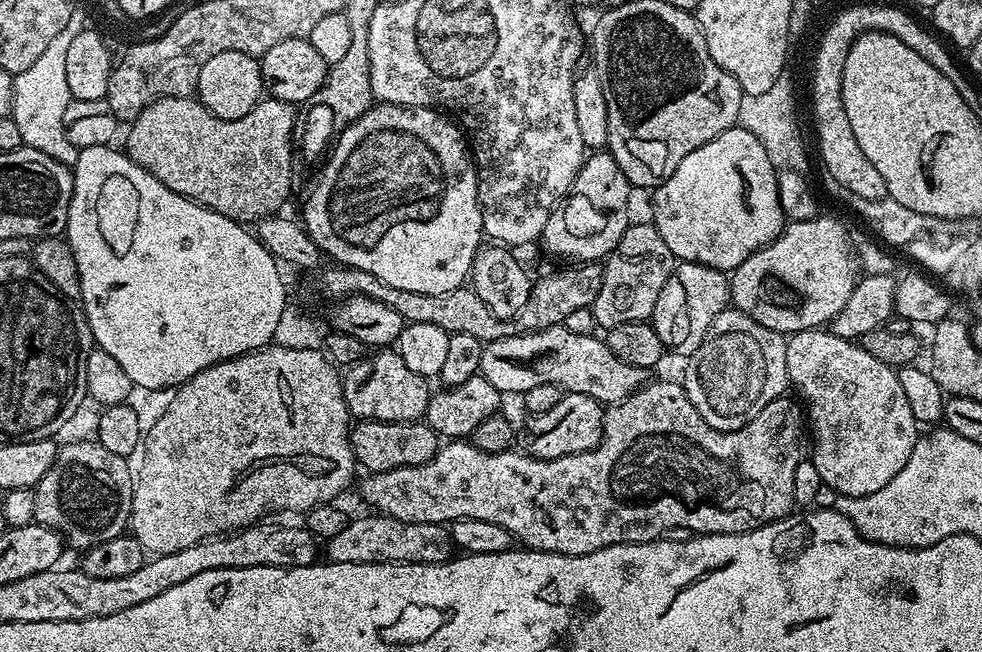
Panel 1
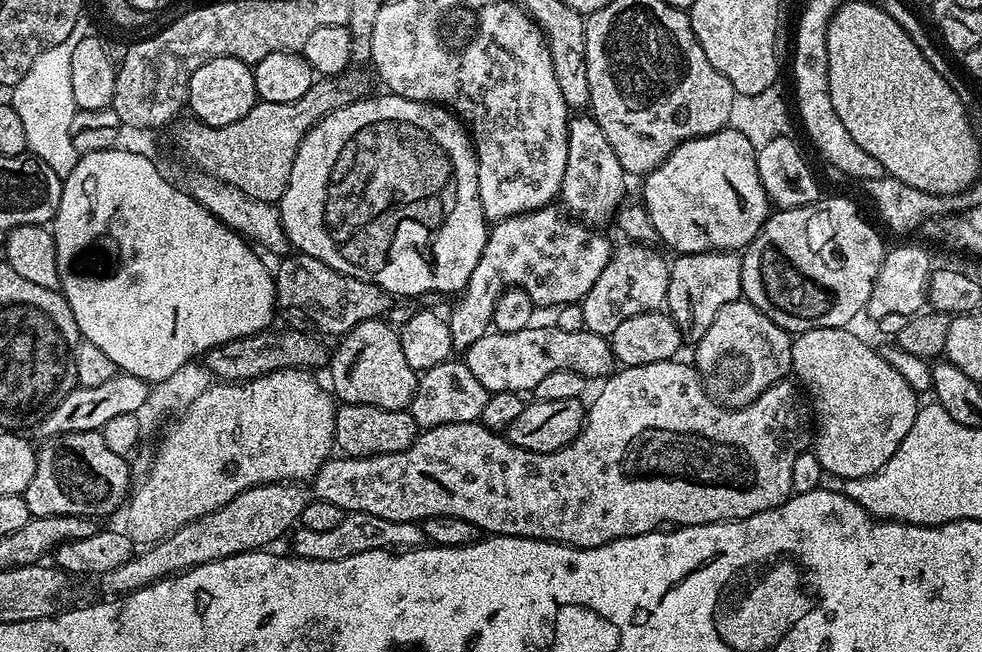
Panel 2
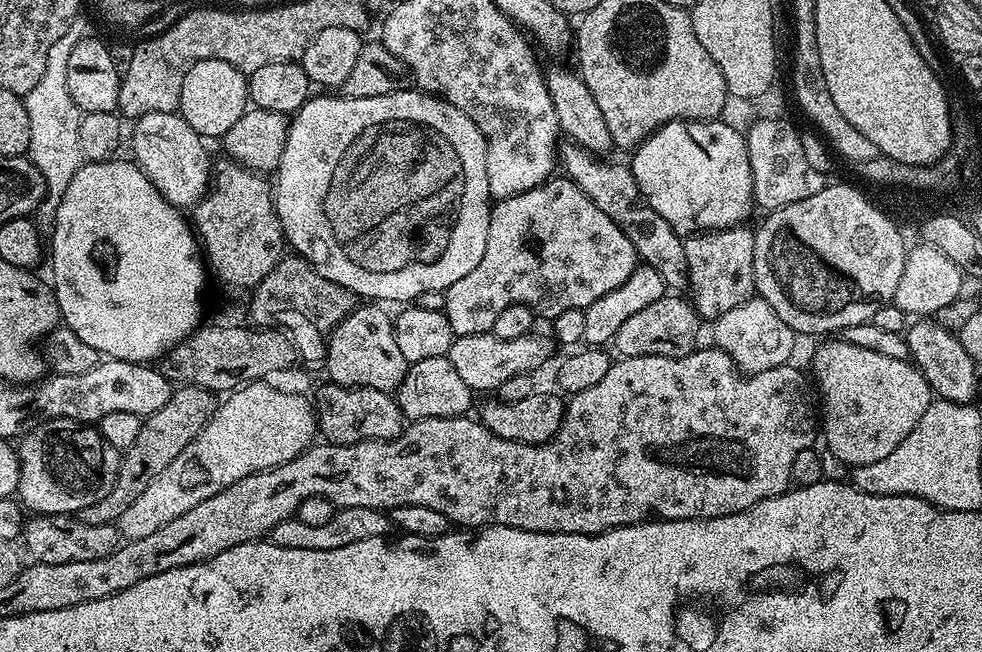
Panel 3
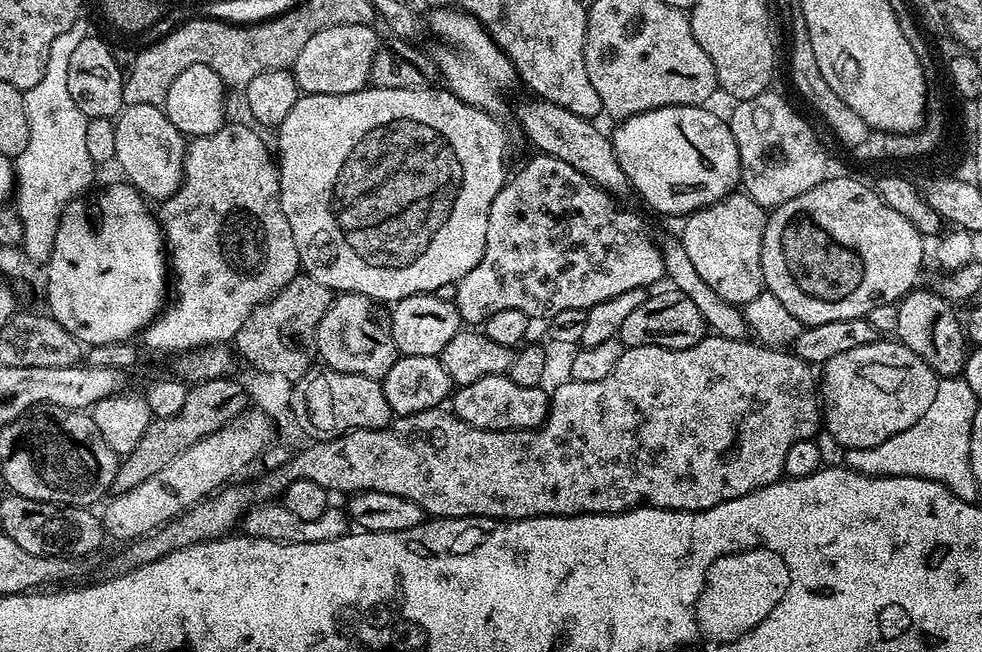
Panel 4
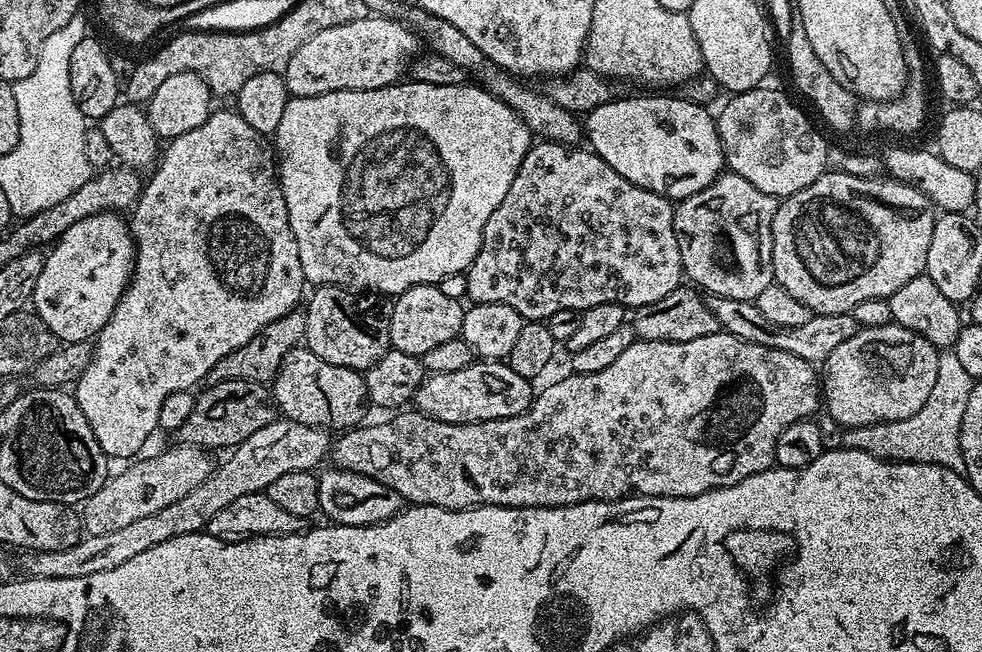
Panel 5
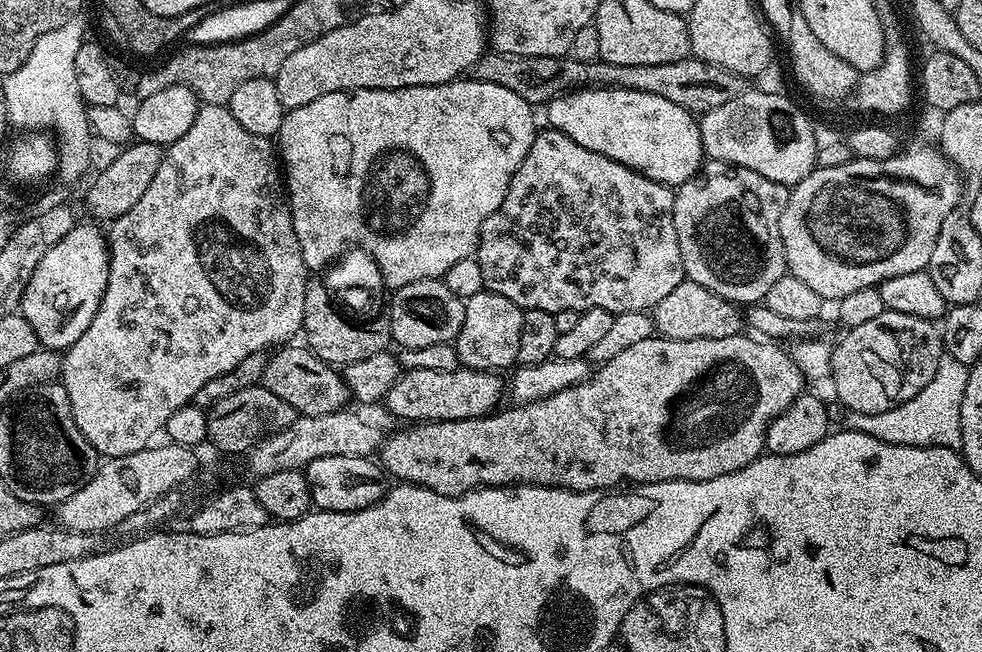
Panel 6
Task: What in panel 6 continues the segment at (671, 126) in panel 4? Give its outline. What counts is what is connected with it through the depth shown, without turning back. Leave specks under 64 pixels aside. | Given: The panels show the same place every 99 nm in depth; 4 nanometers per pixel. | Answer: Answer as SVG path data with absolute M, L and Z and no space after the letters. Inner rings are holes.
M577 88L556 96L546 105L553 129L594 150L630 166L659 184L679 186L699 173L705 163L700 125L693 113L666 98L625 88Z

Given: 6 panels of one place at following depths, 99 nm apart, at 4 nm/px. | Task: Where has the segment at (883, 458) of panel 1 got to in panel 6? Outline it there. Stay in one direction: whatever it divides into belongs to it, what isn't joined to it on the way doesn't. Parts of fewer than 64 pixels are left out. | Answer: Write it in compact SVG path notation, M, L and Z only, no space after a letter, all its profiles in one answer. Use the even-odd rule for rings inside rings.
M886 310L878 314L878 318L873 318L862 326L849 328L843 334L845 336L832 348L830 381L836 387L835 399L843 403L849 412L882 414L882 410L890 410L902 402L910 402L914 394L928 385L938 369L939 360L946 355L941 329L933 321L918 318L914 314Z

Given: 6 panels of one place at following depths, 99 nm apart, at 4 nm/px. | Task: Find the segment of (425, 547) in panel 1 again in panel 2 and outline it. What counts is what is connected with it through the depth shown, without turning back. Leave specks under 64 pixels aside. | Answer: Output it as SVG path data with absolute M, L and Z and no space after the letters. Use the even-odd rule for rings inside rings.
M365 512L347 513L342 518L342 522L338 522L338 526L333 526L331 530L306 530L303 526L297 527L291 533L291 540L291 555L322 562L350 558L350 554L362 554L383 548L389 550L419 548L425 543L424 530L419 523L390 522L386 518L378 518L378 514L366 514Z

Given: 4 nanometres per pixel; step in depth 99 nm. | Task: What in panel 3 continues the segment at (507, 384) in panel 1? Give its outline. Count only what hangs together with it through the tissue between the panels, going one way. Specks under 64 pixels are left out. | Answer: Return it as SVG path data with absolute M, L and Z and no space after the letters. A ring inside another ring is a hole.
M483 332L482 334L457 336L453 339L447 358L453 364L454 371L462 378L462 382L466 382L466 386L470 386L473 393L495 393L502 386L502 382L506 382L506 378L527 376L535 373L535 368L540 368L547 362L548 344L542 337L536 335L529 334L522 338L498 338L497 336L493 336L491 332Z

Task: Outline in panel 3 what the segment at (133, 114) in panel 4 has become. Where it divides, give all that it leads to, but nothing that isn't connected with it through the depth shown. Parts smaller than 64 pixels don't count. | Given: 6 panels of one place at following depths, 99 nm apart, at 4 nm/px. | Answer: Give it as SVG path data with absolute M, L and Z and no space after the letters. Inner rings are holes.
M179 111L174 112L155 112L154 114L146 114L145 116L139 117L135 121L136 124L133 128L130 128L130 136L132 132L132 153L130 153L131 159L138 165L142 171L146 174L146 178L150 178L150 182L154 182L154 186L160 193L167 198L173 206L181 210L191 209L203 198L203 196L208 195L208 189L214 179L214 160L208 157L208 152L204 149L204 144L206 144L205 137L198 135L194 129L187 124L183 118L181 118Z

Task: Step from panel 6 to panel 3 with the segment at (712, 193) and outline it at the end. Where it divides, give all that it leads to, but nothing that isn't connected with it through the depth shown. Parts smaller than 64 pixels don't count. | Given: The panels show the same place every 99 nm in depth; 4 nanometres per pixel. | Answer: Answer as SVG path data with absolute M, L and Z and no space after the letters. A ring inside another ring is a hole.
M748 226L717 228L695 233L684 240L686 262L688 263L688 288L690 303L696 313L705 321L715 321L716 317L742 306L742 302L753 299L754 282L754 238L755 231Z

